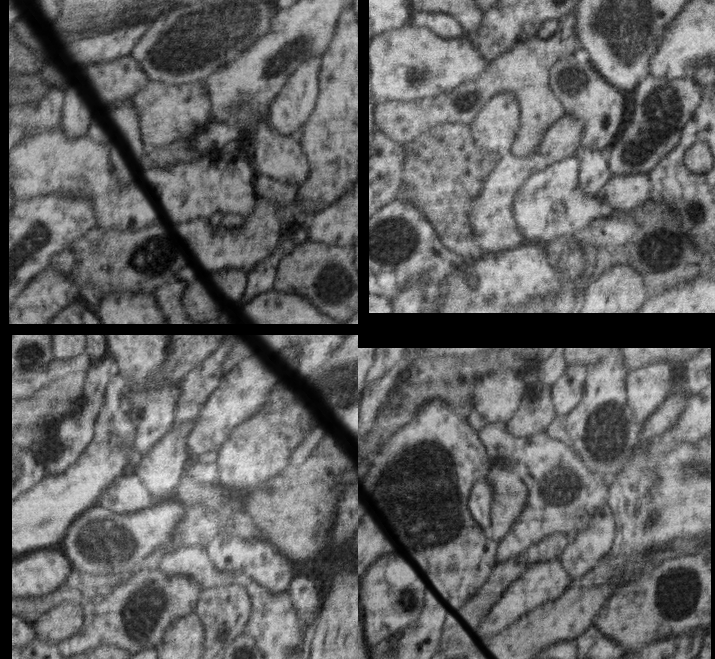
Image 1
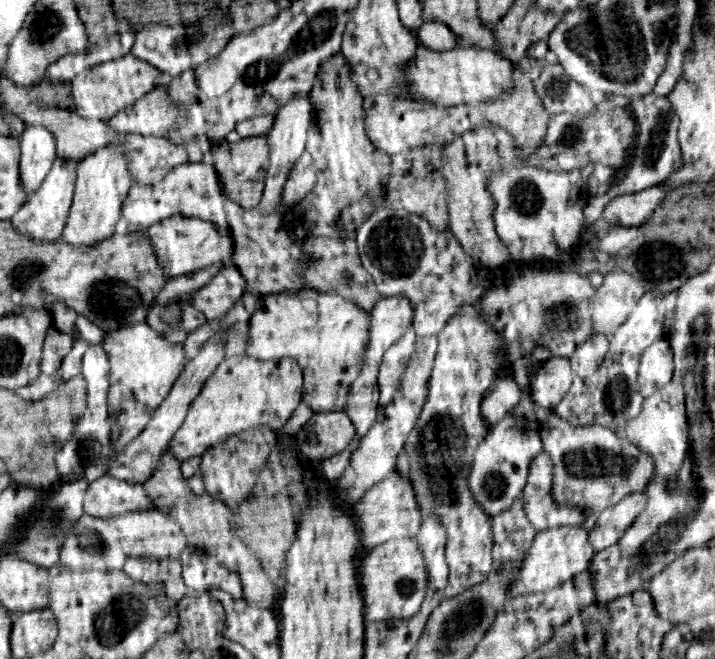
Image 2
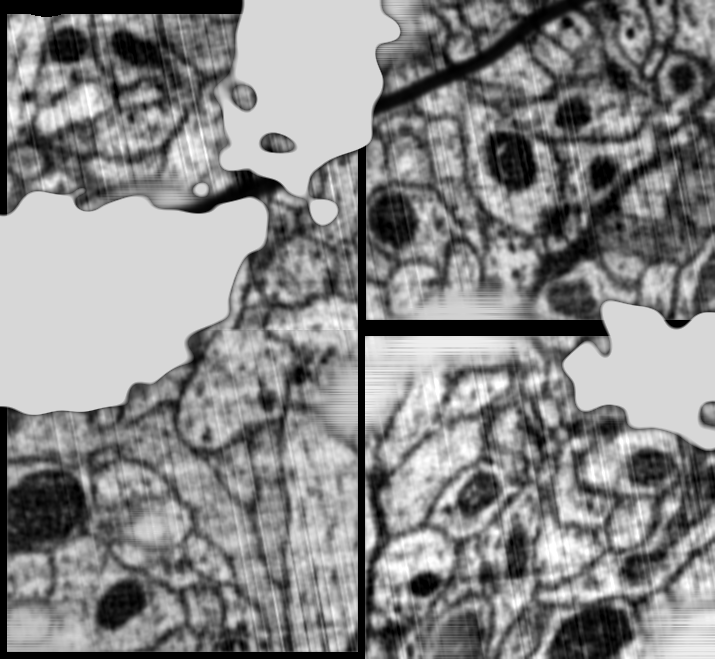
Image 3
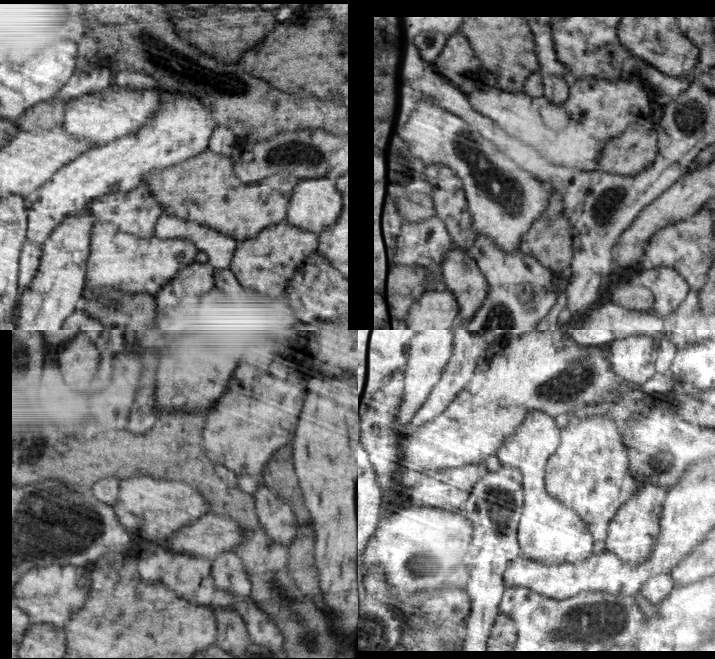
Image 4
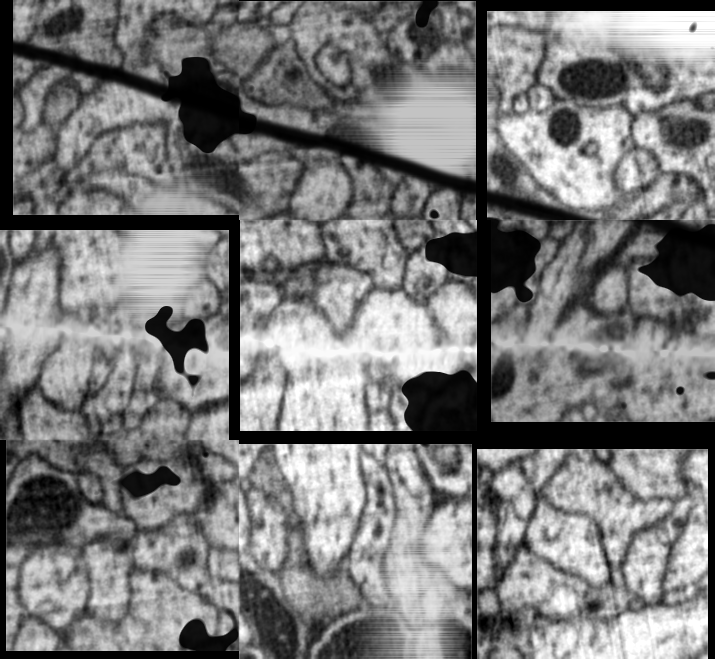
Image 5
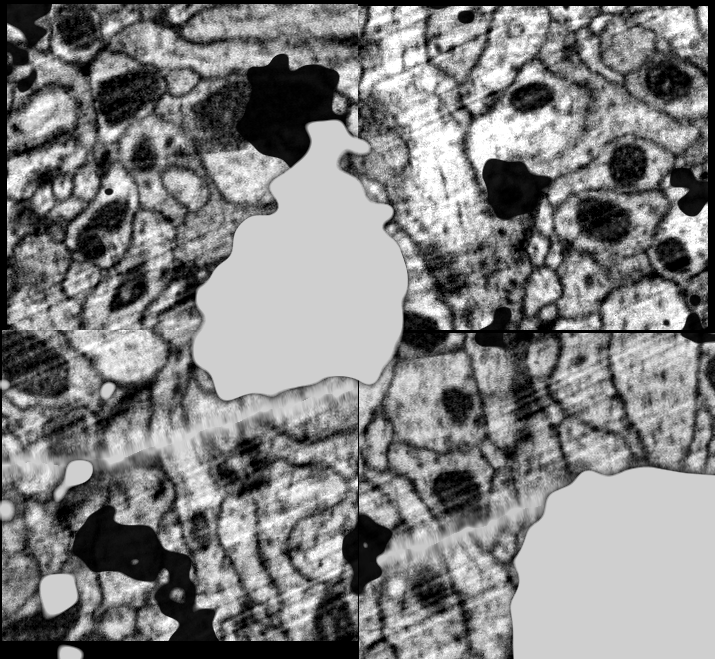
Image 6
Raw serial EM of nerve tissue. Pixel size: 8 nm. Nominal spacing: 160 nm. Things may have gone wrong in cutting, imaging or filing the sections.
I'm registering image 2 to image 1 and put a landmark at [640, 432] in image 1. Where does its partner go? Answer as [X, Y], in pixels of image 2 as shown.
[657, 405]

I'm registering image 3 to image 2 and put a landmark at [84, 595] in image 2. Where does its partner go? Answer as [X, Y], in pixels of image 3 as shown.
[85, 577]

